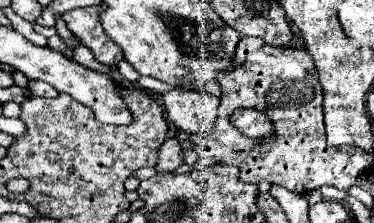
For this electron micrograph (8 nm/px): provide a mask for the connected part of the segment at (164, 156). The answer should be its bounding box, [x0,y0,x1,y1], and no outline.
[155,138,183,172]

